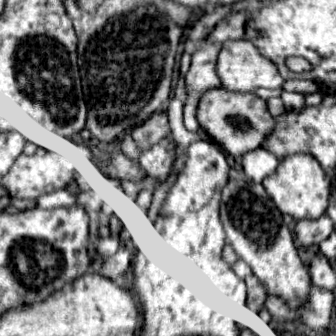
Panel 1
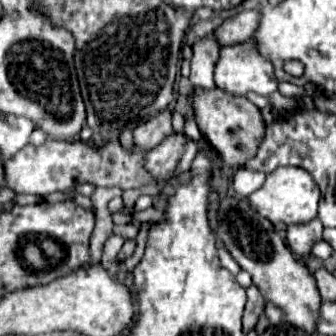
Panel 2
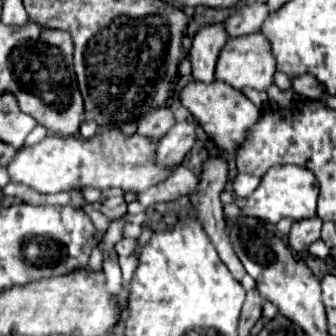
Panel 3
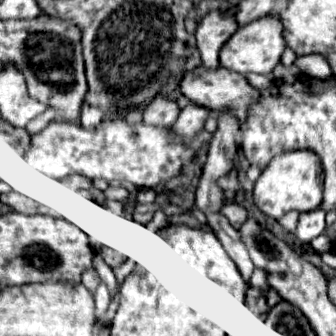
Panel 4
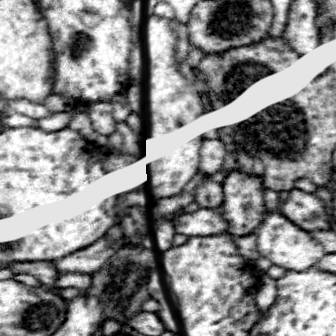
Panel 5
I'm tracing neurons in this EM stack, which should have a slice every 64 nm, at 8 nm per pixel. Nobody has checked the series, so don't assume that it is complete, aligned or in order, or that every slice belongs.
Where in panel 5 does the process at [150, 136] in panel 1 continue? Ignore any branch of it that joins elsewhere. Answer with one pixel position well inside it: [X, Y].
[212, 153]

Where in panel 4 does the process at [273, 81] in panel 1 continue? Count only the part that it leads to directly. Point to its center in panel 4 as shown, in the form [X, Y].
[255, 50]

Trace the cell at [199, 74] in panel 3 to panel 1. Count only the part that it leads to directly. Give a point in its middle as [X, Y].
[201, 79]

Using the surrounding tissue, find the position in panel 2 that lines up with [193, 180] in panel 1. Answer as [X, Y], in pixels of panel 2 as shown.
[188, 190]

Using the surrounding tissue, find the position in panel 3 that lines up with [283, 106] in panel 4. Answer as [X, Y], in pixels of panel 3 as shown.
[273, 122]

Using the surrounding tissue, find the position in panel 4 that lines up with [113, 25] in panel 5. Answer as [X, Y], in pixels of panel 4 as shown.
[24, 222]

